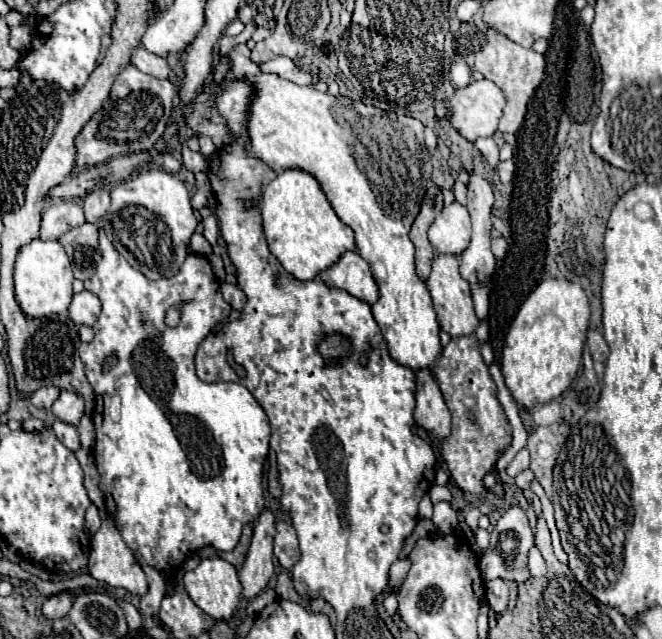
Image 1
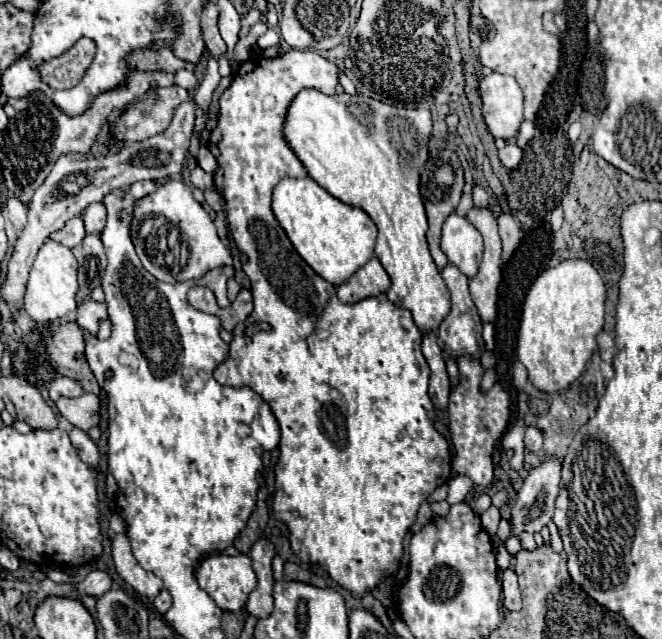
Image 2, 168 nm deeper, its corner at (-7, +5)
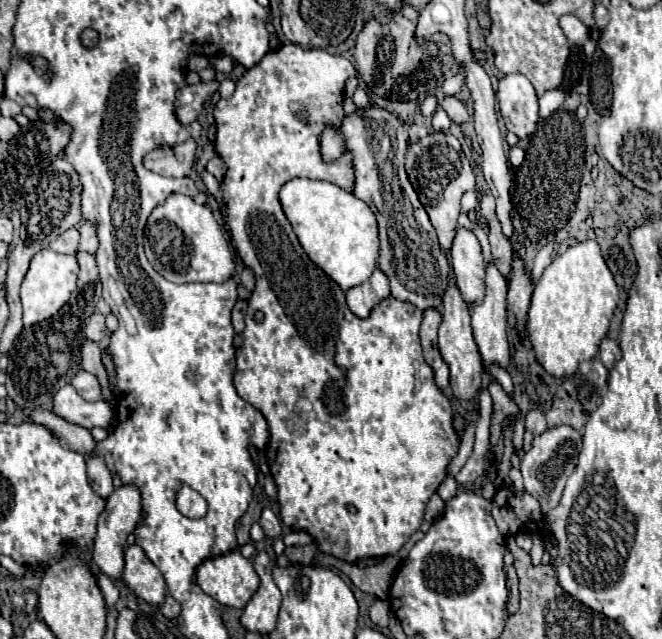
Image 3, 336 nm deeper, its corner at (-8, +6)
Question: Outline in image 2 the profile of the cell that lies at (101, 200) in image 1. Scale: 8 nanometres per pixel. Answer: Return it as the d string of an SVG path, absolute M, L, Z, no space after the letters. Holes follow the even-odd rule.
M101 202L91 204L85 212L83 212L83 220L85 220L85 232L87 234L101 234L101 230L105 228L105 206Z

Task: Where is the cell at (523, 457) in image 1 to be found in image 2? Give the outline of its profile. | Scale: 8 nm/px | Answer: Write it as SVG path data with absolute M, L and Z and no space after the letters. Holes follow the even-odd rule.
M535 426L527 428L527 432L525 432L525 446L529 450L533 450L535 454L541 452L541 448L543 448L543 434Z

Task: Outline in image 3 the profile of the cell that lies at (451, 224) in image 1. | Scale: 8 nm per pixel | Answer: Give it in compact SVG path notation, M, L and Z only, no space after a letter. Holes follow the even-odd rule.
M464 227L456 229L452 249L450 249L450 265L454 269L456 285L464 295L468 305L480 303L484 297L484 259L480 253L480 243L476 235Z

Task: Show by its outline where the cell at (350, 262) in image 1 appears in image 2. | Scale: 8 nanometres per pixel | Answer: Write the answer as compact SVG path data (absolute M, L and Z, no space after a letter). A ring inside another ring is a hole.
M371 258L363 268L359 268L347 282L337 286L337 296L345 304L353 304L371 296L387 292L391 280L377 258Z

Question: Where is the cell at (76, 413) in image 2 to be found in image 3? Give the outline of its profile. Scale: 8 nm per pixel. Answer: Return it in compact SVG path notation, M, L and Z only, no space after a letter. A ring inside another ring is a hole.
M64 385L54 395L54 409L56 415L64 417L70 423L76 423L80 427L92 429L92 427L103 427L112 425L114 413L106 401L86 401L82 399L72 385Z

